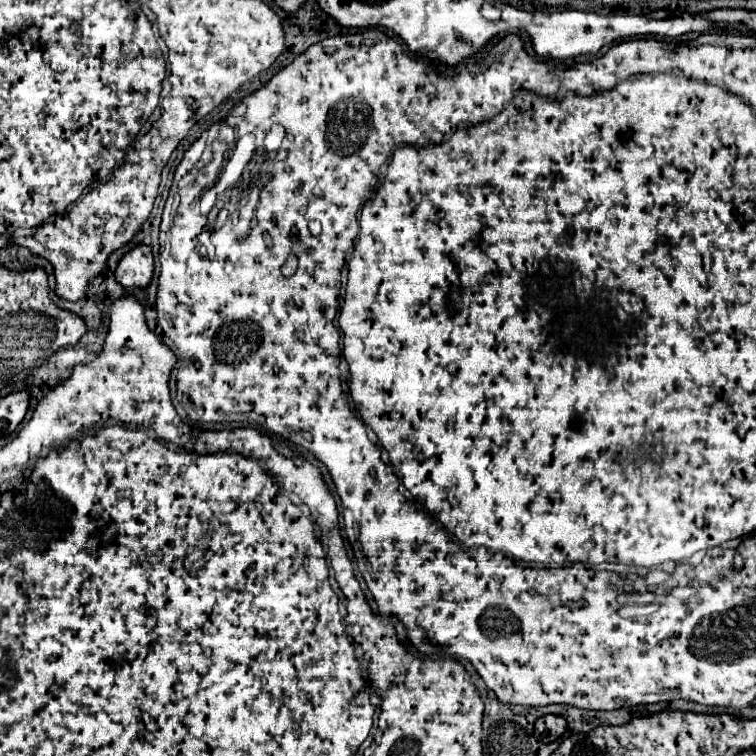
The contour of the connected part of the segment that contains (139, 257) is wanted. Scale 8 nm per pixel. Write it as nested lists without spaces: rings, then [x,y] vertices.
[[[139,245],[119,261],[115,269],[115,279],[125,289],[145,289],[151,283],[153,269],[155,263],[151,255],[151,247]]]

